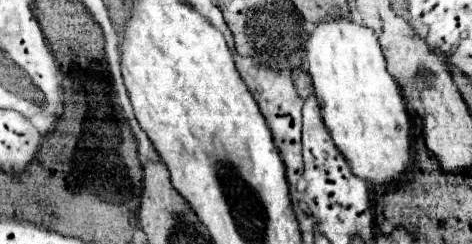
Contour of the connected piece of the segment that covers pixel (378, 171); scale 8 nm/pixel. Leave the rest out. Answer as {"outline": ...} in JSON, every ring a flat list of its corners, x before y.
{"outline":[[350,19,322,21,308,39,306,59,324,125,328,127,340,153,348,159,352,173,370,185,392,185,402,181,406,177,406,169,410,167,410,117,400,87,386,69,376,35,368,27]]}

